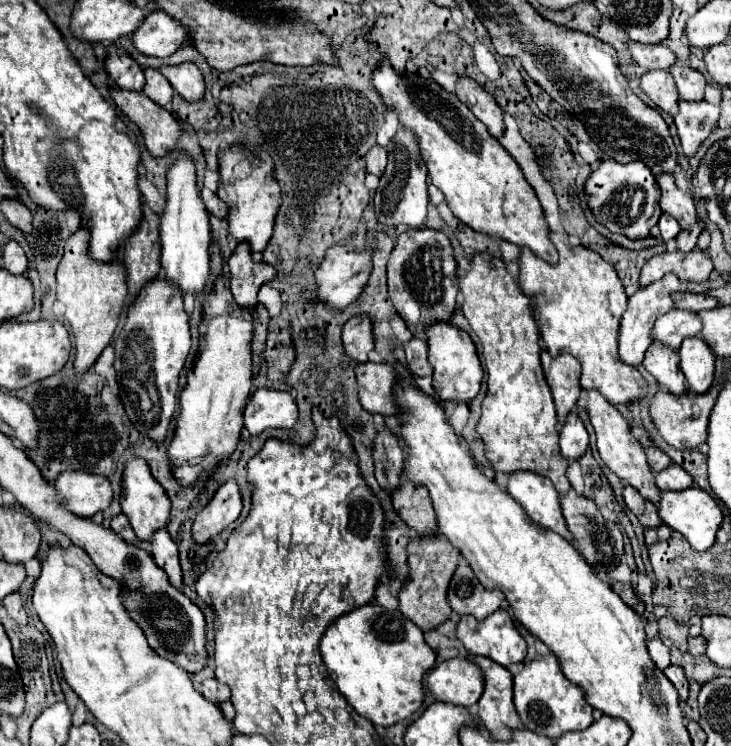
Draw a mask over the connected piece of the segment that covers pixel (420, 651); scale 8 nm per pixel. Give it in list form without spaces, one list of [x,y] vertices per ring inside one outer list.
[[[366,604],[334,620],[320,640],[320,652],[348,704],[384,728],[418,712],[424,702],[424,672],[436,664],[436,652],[426,644],[420,628],[402,612],[388,612],[380,604]]]

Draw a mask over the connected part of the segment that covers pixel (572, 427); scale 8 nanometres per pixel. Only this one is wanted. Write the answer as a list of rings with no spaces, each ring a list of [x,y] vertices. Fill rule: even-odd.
[[[570,412],[560,428],[560,450],[564,458],[578,460],[588,448],[588,432],[576,412]]]

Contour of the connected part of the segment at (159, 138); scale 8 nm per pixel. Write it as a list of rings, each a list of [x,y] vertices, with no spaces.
[[[110,86],[110,96],[122,114],[140,128],[144,144],[152,156],[164,156],[174,150],[180,138],[180,126],[172,112],[164,110],[142,92]]]

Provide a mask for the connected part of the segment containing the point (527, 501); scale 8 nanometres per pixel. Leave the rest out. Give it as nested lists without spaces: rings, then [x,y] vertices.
[[[514,472],[508,476],[508,494],[534,522],[572,542],[572,534],[560,510],[560,496],[546,476],[534,472]]]

